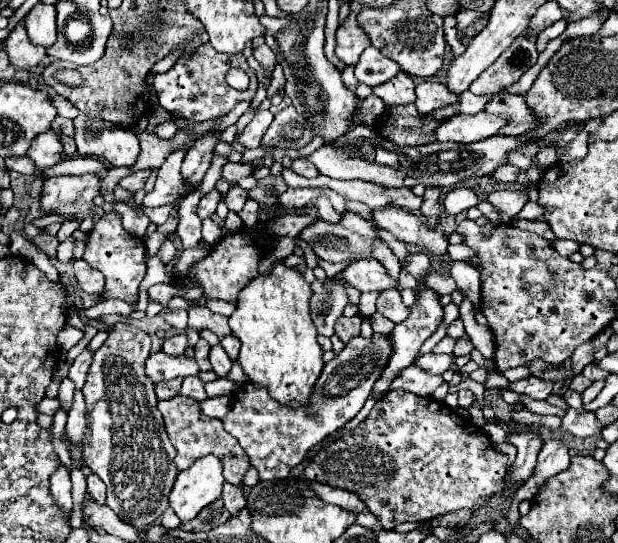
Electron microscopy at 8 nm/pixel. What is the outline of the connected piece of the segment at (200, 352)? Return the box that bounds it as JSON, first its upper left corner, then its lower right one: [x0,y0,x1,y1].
[195,339,211,371]

